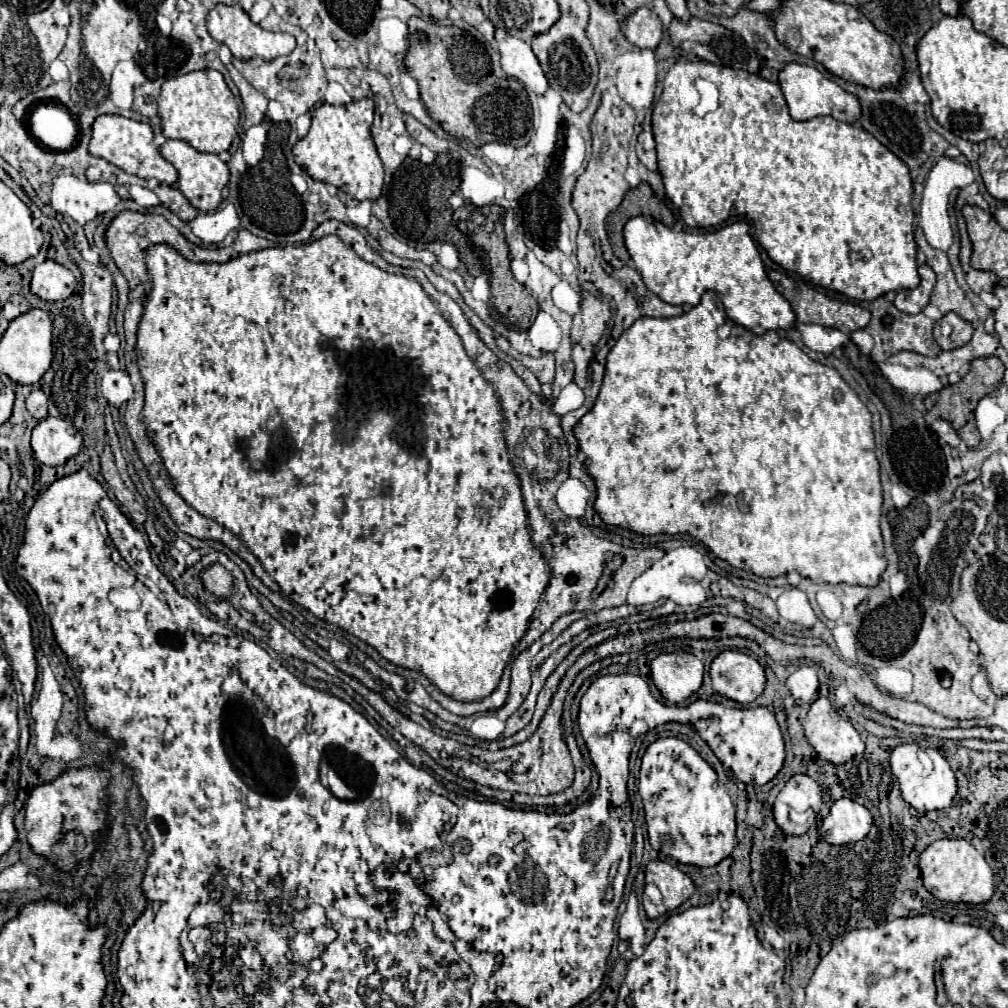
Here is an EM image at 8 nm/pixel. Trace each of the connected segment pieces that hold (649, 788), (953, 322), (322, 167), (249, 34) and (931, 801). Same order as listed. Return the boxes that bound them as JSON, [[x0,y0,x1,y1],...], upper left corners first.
[[638,737,736,867],[934,313,974,349],[292,99,384,201],[208,3,296,61],[890,743,956,811]]

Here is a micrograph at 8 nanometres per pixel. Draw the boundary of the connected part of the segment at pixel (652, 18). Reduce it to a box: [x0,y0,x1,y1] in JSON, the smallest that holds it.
[620,7,662,49]

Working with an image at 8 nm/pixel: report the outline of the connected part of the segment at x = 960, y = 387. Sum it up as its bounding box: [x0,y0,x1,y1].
[924,357,1004,449]

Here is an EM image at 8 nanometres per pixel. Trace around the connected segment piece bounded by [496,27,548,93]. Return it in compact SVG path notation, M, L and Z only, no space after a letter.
M496 27L496 41L498 51L502 55L502 71L508 77L514 77L520 83L524 83L534 93L544 93L548 89L548 79L544 77L530 45L506 33L506 29L502 27Z

